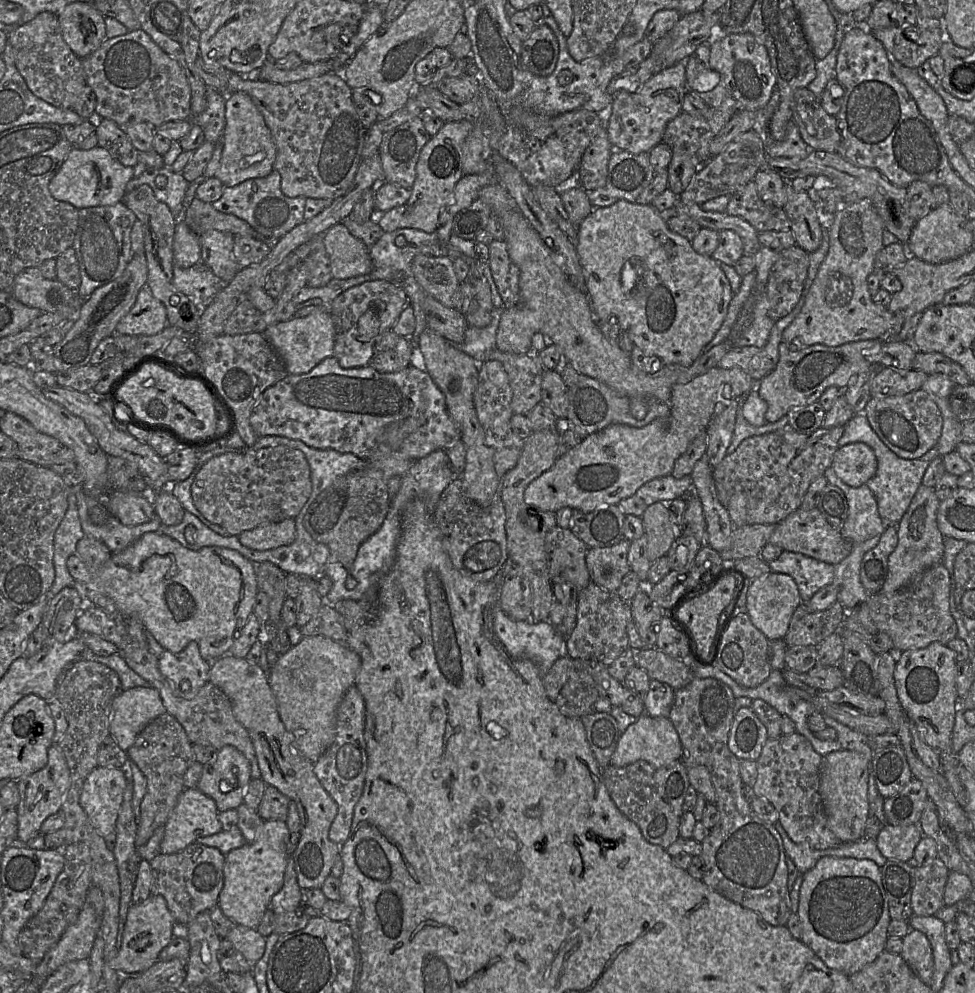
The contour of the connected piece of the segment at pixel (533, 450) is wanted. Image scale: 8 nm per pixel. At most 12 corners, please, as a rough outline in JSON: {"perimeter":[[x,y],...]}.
{"perimeter":[[561,428],[532,432],[501,478],[508,555],[548,620],[553,583],[545,538],[554,512],[528,506],[526,487],[557,460]]}

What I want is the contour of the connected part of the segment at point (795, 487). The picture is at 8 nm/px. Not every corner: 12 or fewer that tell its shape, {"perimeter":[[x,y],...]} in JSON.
{"perimeter":[[844,427],[745,439],[713,469],[721,504],[779,524],[831,467]]}

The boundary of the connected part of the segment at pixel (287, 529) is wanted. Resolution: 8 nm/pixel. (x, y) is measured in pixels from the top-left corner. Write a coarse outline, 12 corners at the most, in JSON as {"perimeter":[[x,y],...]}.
{"perimeter":[[294,518],[242,532],[240,543],[265,551],[291,544]]}

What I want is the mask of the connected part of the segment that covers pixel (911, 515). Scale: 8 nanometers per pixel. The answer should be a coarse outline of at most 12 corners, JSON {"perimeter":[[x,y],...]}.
{"perimeter":[[919,486],[897,525],[879,593],[943,563],[934,487]]}

